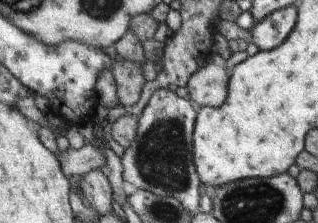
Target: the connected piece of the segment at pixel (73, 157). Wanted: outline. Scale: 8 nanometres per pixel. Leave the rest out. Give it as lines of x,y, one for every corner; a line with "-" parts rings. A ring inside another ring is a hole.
93,142
86,143
83,148
70,147
67,151
59,151
57,156
60,157
65,176
69,178
75,176
80,179
93,170
106,170
107,166
107,156

